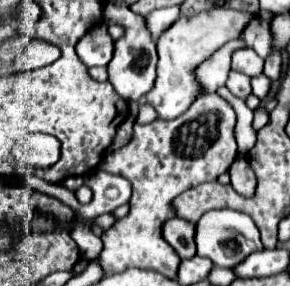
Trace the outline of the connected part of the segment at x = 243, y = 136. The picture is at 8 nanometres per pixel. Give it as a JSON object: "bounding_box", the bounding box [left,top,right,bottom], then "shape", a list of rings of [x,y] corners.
{"bounding_box":[216,87,256,155],"shape":[[[220,87],[216,91],[220,97],[224,97],[236,111],[238,115],[238,123],[236,123],[236,141],[238,141],[238,153],[246,155],[254,143],[256,143],[256,131],[252,129],[252,111],[246,107],[244,101],[238,101],[238,97],[234,97],[228,87]]]}

